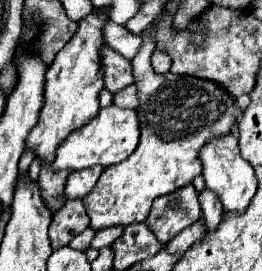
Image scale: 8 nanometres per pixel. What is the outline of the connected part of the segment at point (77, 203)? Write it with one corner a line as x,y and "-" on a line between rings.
71,199
63,205
61,211
57,211
53,215
51,227
49,227
49,239
51,239
51,247
63,247
69,245
69,241
79,235
81,231
85,231
89,227
87,221
87,213
83,207
81,199

